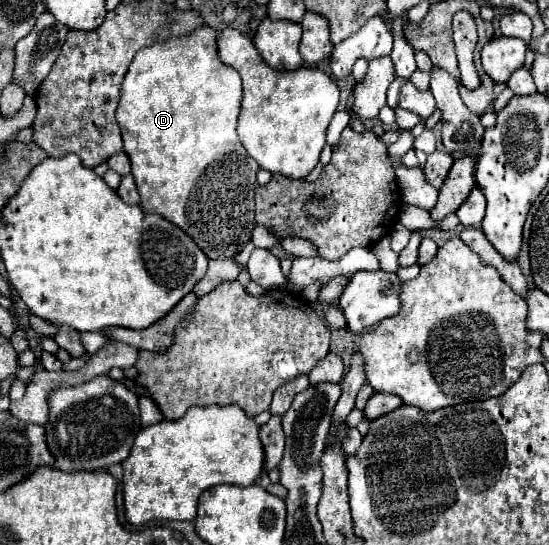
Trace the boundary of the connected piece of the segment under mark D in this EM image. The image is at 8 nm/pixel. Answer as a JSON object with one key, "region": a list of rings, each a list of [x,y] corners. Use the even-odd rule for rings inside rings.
{"region":[[[199,27],[185,39],[171,37],[141,49],[121,83],[117,123],[123,131],[123,151],[131,161],[131,175],[141,195],[139,207],[181,227],[207,259],[235,257],[249,243],[255,227],[253,195],[259,165],[247,155],[237,135],[241,99],[241,77],[219,61],[217,31],[211,27]]]}

